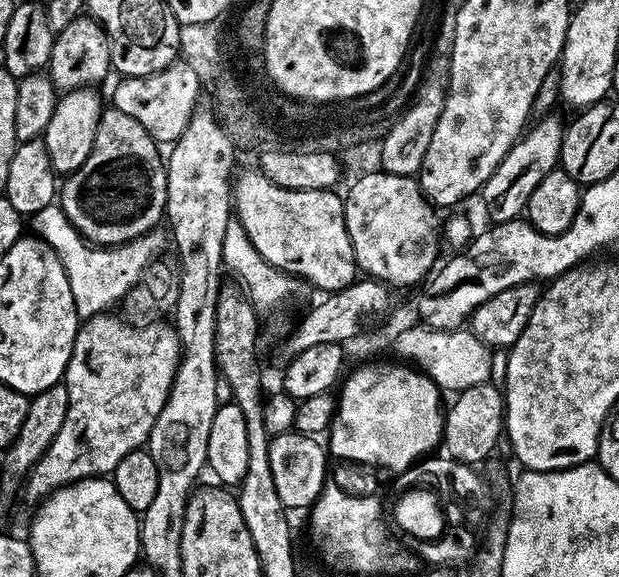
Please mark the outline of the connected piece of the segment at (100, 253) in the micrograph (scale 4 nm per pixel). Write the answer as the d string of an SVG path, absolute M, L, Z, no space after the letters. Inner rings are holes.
M58 202L50 203L45 209L41 209L41 213L30 216L29 227L31 227L36 236L42 239L44 243L48 243L53 249L53 253L57 253L57 257L61 261L61 265L65 269L65 277L69 277L69 289L73 289L73 305L77 309L80 320L86 321L92 319L94 315L101 315L112 310L114 305L122 304L123 298L127 296L127 291L133 289L138 281L146 273L146 269L152 263L160 258L159 255L163 251L163 239L165 243L165 235L162 230L156 229L148 231L147 234L137 237L128 243L120 243L117 247L100 247L92 245L84 240L83 234L78 231L69 221L69 217L65 217L63 208Z

